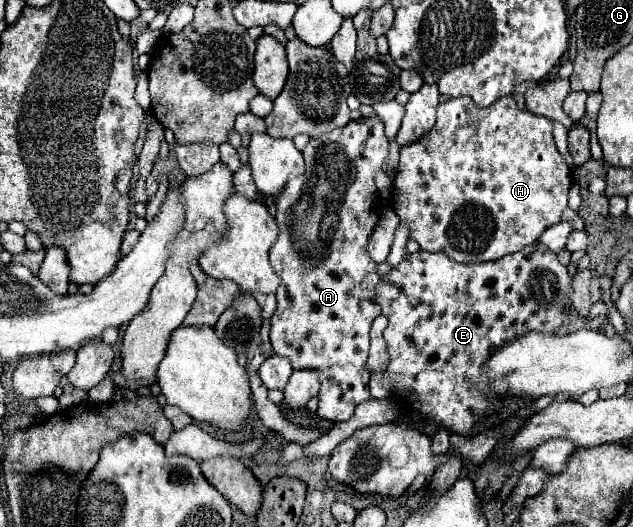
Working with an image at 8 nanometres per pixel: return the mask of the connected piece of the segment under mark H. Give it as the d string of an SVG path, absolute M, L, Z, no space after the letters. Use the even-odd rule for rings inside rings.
M512 95L498 99L496 103L492 103L492 107L476 107L472 103L472 99L468 99L468 97L456 97L456 99L448 99L446 103L440 103L438 105L438 119L436 119L436 125L432 127L432 131L428 135L424 135L424 139L400 149L400 161L398 161L398 169L396 169L396 177L394 177L392 197L394 197L394 211L410 227L410 239L414 239L420 245L420 249L434 251L434 253L444 251L450 259L454 259L458 263L496 261L508 253L520 251L520 247L524 247L524 245L536 243L538 237L550 225L554 225L562 219L562 211L568 207L568 189L572 185L570 169L554 145L552 127L554 127L554 121L550 121L548 117L534 115L526 109L520 109Z

